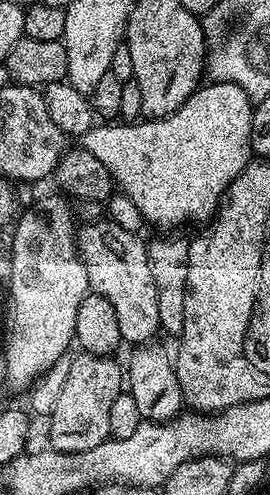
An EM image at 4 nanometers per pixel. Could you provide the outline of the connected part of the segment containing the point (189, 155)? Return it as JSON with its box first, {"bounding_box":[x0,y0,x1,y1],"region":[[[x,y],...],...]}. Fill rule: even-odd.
{"bounding_box":[90,82,253,232],"region":[[[236,82],[204,84],[178,112],[165,118],[93,125],[90,149],[106,164],[119,189],[138,206],[149,227],[161,226],[161,231],[168,232],[187,222],[207,223],[220,209],[228,185],[253,157],[253,105]]]}

